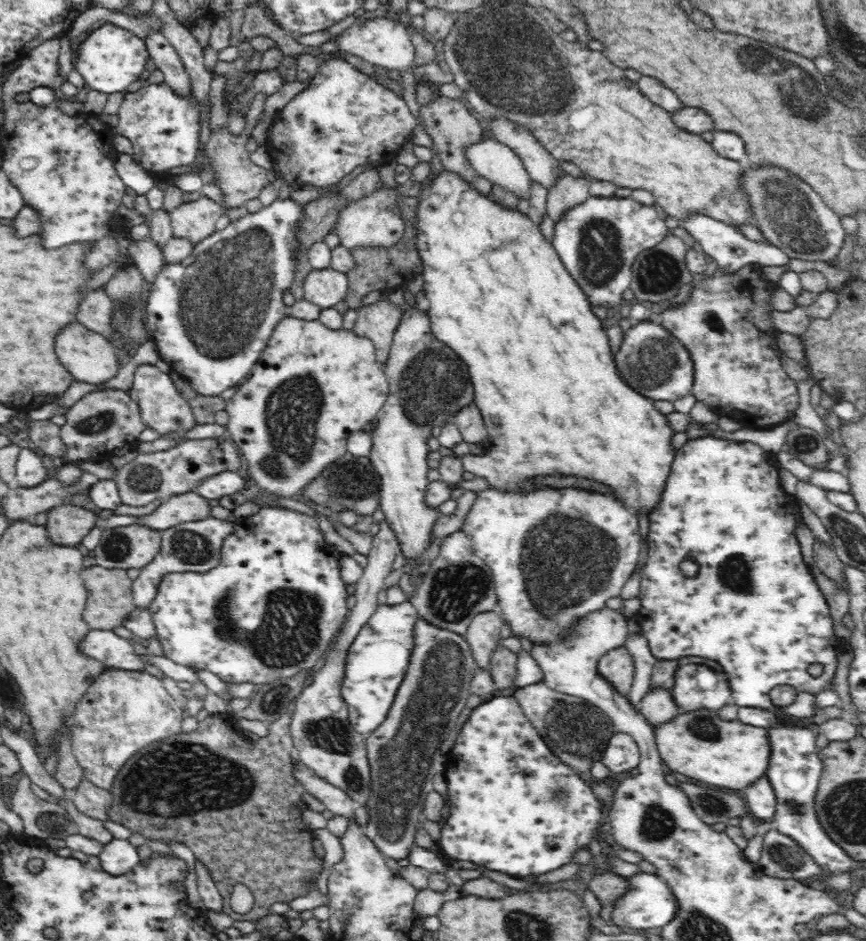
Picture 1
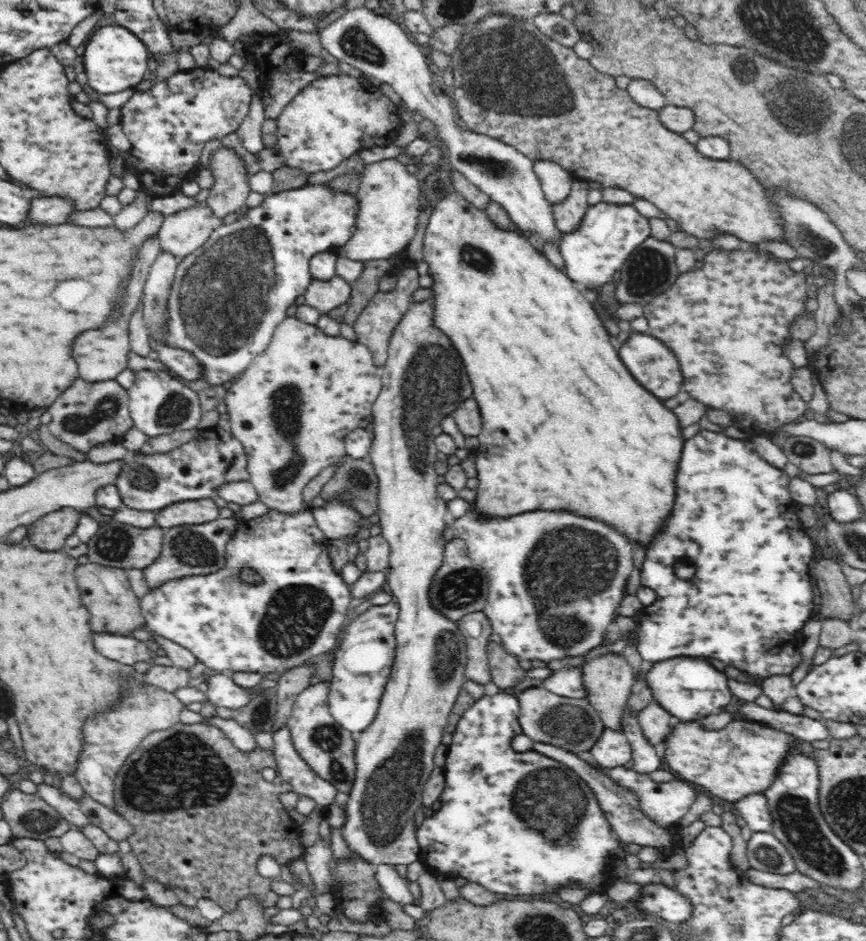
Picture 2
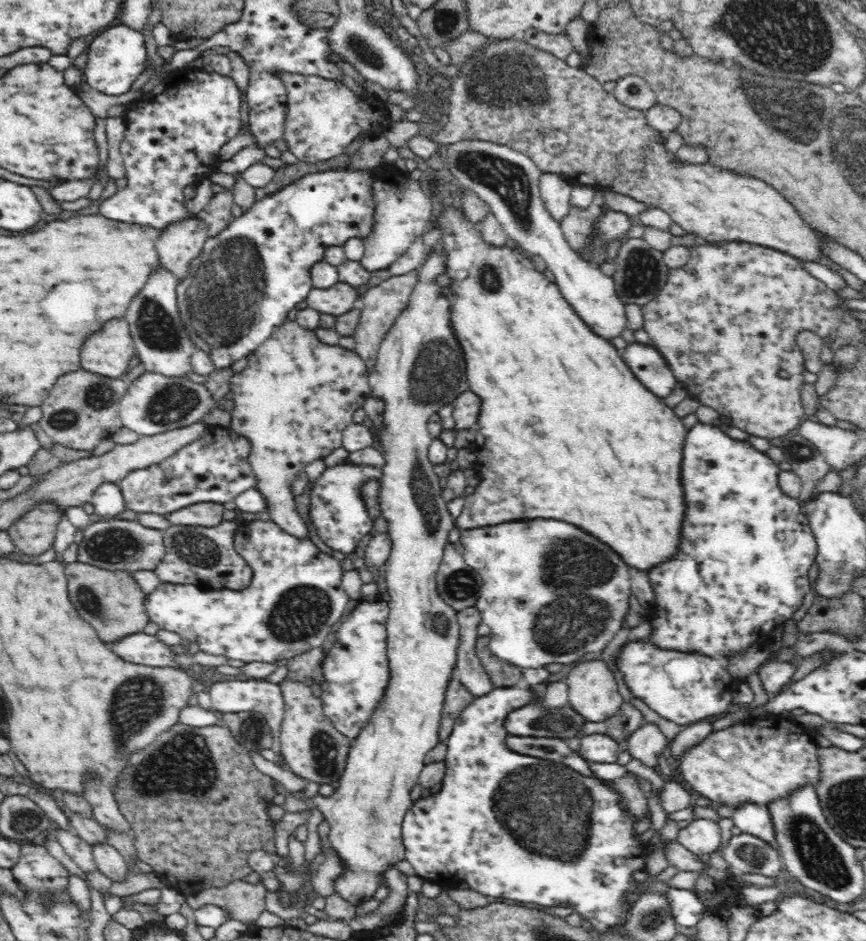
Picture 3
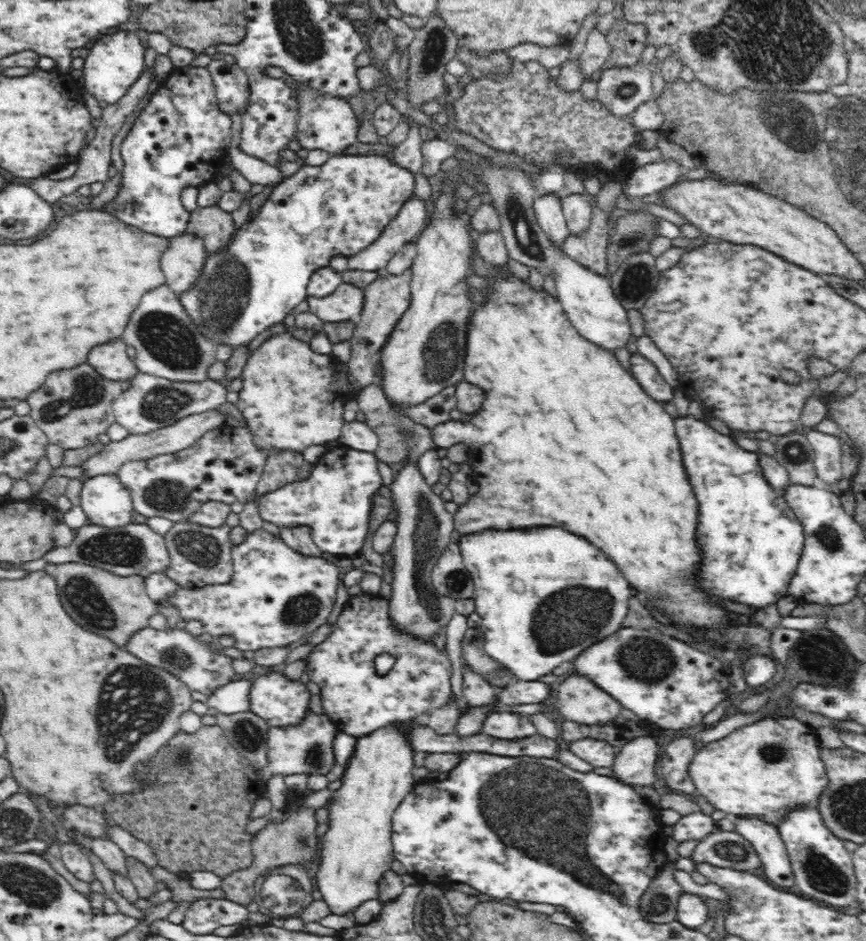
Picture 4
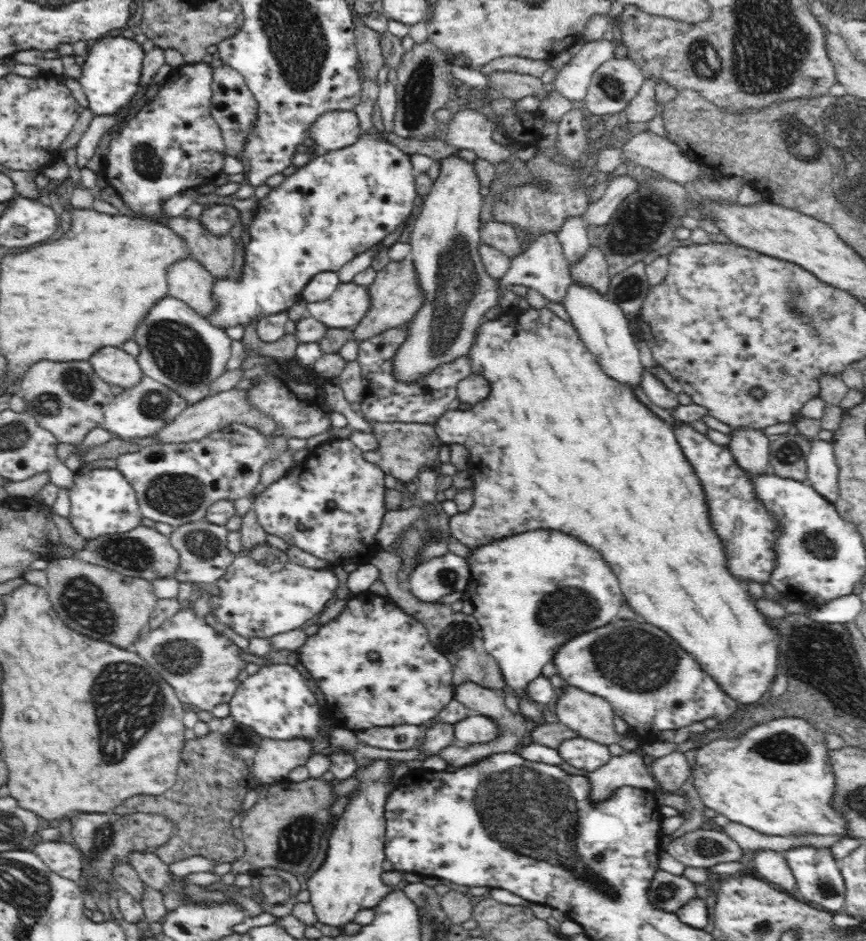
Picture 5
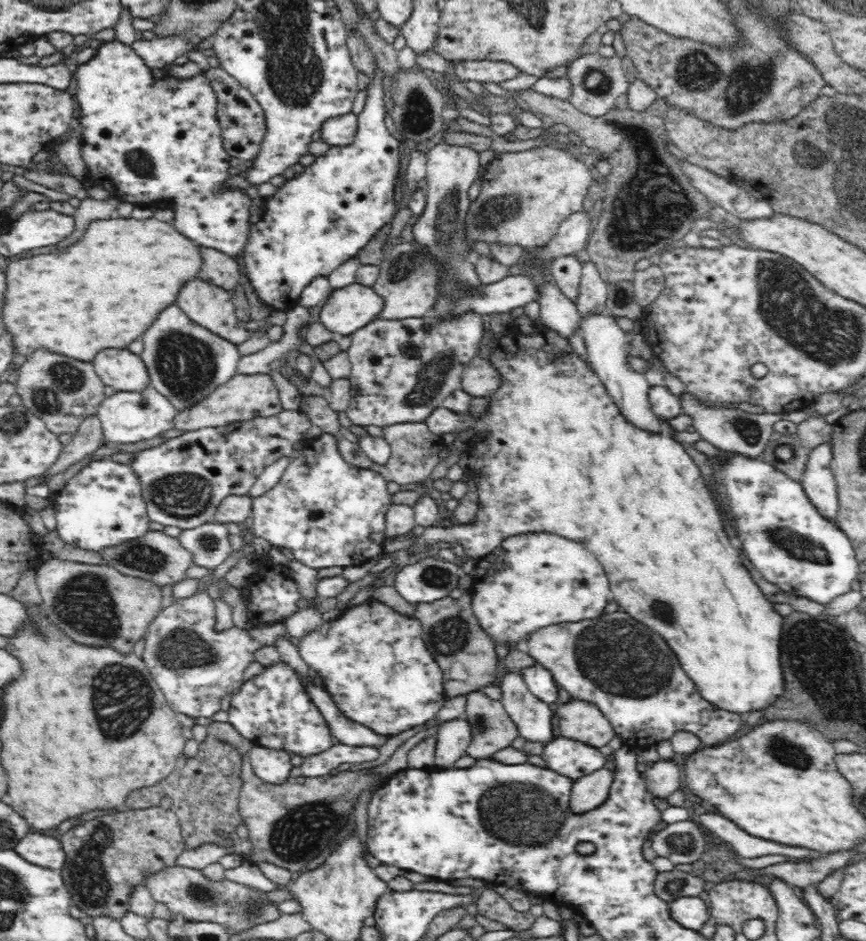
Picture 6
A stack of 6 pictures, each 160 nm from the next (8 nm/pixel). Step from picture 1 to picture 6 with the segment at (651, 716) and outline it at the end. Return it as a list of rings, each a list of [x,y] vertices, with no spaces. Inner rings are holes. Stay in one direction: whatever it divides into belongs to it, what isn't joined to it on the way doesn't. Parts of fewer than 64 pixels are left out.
[[[601,768],[572,782],[570,809],[576,814],[588,812],[602,804],[614,782],[615,770]]]

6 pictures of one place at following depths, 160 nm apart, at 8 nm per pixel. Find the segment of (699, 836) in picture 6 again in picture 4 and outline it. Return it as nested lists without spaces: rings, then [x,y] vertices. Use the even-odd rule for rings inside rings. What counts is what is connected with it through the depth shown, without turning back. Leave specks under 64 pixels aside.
[[[719,831],[697,842],[691,858],[694,862],[708,863],[720,868],[752,872],[762,866],[752,843],[735,831]]]

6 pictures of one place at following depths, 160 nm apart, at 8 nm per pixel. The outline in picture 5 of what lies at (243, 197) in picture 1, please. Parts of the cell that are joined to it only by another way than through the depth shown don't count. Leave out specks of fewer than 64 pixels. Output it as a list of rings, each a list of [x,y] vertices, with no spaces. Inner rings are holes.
[[[148,218],[156,222],[167,224],[174,232],[181,236],[190,256],[200,262],[202,267],[208,269],[214,278],[228,277],[228,272],[234,264],[234,245],[232,234],[226,236],[211,236],[203,230],[194,218]]]

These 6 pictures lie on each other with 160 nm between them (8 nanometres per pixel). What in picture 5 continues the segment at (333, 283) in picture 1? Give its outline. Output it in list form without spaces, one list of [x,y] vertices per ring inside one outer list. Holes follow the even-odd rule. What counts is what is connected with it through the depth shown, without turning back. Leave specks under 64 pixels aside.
[[[340,283],[330,298],[309,302],[310,316],[330,328],[352,330],[370,308],[367,288],[352,283]]]

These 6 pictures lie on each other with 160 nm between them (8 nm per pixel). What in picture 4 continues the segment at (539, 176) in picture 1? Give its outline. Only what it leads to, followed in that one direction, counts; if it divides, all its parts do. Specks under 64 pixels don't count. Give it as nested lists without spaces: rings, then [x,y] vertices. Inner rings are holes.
[[[548,193],[538,197],[533,208],[538,224],[542,227],[543,234],[546,234],[547,240],[551,242],[553,250],[562,250],[570,231],[566,227],[561,199],[556,193]]]

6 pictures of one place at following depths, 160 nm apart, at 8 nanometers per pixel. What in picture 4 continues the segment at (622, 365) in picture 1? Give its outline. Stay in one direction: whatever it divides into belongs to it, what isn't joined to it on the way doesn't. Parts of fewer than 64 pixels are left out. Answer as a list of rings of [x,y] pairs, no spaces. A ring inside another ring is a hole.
[[[639,352],[629,358],[633,377],[652,399],[665,405],[671,404],[674,388],[658,373],[656,366]]]

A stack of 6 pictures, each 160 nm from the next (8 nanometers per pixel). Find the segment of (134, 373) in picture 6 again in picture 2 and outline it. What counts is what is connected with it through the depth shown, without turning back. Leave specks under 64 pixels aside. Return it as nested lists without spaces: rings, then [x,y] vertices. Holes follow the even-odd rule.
[[[154,235],[150,240],[144,242],[141,253],[138,254],[138,260],[132,268],[130,279],[126,284],[124,292],[124,304],[119,309],[119,314],[112,321],[108,321],[102,328],[82,332],[78,336],[78,344],[74,344],[74,360],[76,360],[78,374],[82,380],[86,381],[105,381],[114,380],[122,370],[127,368],[128,354],[131,352],[129,342],[129,324],[136,311],[138,303],[142,297],[142,284],[146,282],[146,270],[150,270],[151,264],[154,264],[156,257],[161,253],[158,246],[158,235]]]

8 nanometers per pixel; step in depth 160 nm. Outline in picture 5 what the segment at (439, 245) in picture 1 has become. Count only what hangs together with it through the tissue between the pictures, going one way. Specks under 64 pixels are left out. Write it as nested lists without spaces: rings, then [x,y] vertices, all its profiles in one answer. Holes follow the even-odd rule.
[[[529,307],[523,314],[523,317],[511,316],[504,311],[495,319],[488,318],[486,321],[482,321],[475,333],[473,349],[468,351],[468,355],[472,359],[473,372],[481,373],[486,380],[492,382],[490,384],[492,390],[490,390],[488,398],[472,405],[469,410],[448,410],[436,420],[436,424],[433,424],[438,438],[445,445],[463,444],[465,447],[469,447],[473,451],[476,462],[475,472],[473,472],[473,507],[466,512],[458,512],[449,517],[450,536],[458,539],[469,550],[479,550],[480,546],[485,547],[492,540],[498,540],[504,536],[514,536],[514,534],[536,530],[536,528],[556,528],[556,530],[562,530],[562,532],[568,532],[568,534],[580,538],[588,546],[596,548],[604,556],[604,560],[612,566],[614,574],[620,580],[620,588],[622,588],[624,596],[628,598],[625,602],[632,606],[632,610],[636,614],[642,614],[642,618],[646,622],[666,630],[686,652],[690,652],[700,664],[700,669],[704,669],[708,675],[712,676],[724,695],[728,694],[736,703],[742,702],[745,705],[756,702],[758,698],[764,698],[766,690],[770,688],[770,684],[776,676],[776,668],[778,668],[776,632],[772,630],[772,626],[767,624],[767,619],[756,610],[754,598],[742,588],[744,584],[738,582],[728,572],[724,546],[722,546],[720,538],[714,534],[712,524],[710,524],[701,480],[698,478],[696,469],[685,456],[672,427],[641,403],[629,388],[621,386],[604,374],[602,367],[595,362],[594,356],[587,351],[587,347],[572,323],[560,319],[547,307],[541,309]]]

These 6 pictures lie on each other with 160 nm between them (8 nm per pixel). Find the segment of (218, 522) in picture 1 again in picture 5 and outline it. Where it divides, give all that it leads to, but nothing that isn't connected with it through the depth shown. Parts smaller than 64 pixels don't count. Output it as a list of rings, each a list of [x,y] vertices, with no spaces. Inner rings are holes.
[[[206,520],[183,524],[169,534],[169,539],[173,542],[174,549],[178,550],[182,564],[174,572],[172,578],[179,583],[203,583],[216,584],[224,576],[227,568],[232,565],[234,555],[227,548],[226,535],[228,529],[225,525],[212,524]]]

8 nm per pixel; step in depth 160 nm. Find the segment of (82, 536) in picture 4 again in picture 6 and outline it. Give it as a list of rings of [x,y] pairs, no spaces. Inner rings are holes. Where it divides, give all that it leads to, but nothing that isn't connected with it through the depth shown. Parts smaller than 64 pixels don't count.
[[[148,531],[140,539],[129,540],[120,547],[99,552],[106,564],[122,575],[150,580],[154,585],[163,587],[174,585],[186,579],[187,570],[193,566],[193,554],[182,546],[177,537],[168,536],[162,531]]]

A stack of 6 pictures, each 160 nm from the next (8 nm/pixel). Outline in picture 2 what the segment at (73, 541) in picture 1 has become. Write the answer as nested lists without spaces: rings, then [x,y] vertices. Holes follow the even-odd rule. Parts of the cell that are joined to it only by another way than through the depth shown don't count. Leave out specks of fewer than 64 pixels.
[[[70,507],[49,512],[32,524],[26,525],[27,540],[40,551],[60,551],[66,549],[66,538],[74,534],[80,511]]]

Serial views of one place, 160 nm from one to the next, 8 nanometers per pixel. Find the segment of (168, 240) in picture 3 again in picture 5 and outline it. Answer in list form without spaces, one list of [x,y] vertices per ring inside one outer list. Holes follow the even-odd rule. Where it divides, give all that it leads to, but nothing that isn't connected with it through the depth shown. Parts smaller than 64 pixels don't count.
[[[190,254],[182,262],[174,264],[172,268],[174,268],[174,272],[170,272],[170,296],[186,303],[186,306],[196,311],[203,318],[210,318],[218,310],[218,304],[220,304],[214,295],[215,278],[212,273],[202,267],[200,262],[196,261]]]

